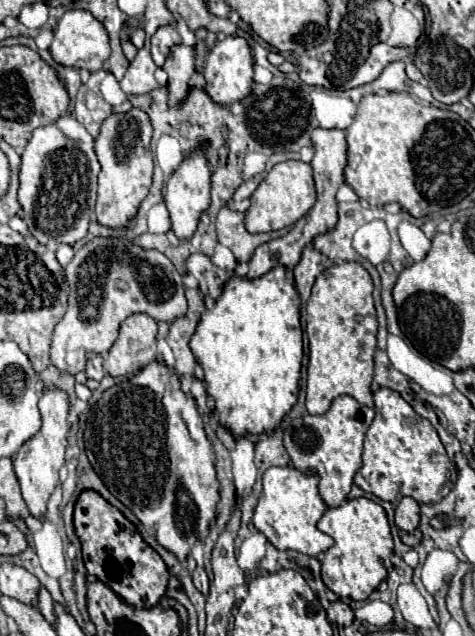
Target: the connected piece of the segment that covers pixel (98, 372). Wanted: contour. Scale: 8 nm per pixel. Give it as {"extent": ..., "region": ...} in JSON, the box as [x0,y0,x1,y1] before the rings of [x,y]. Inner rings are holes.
{"extent":[86,356,106,382],"region":[[[102,356],[92,358],[92,360],[86,364],[86,376],[88,376],[88,378],[100,382],[100,380],[104,378],[104,374],[106,374],[106,370],[104,370],[104,358],[102,358]]]}

